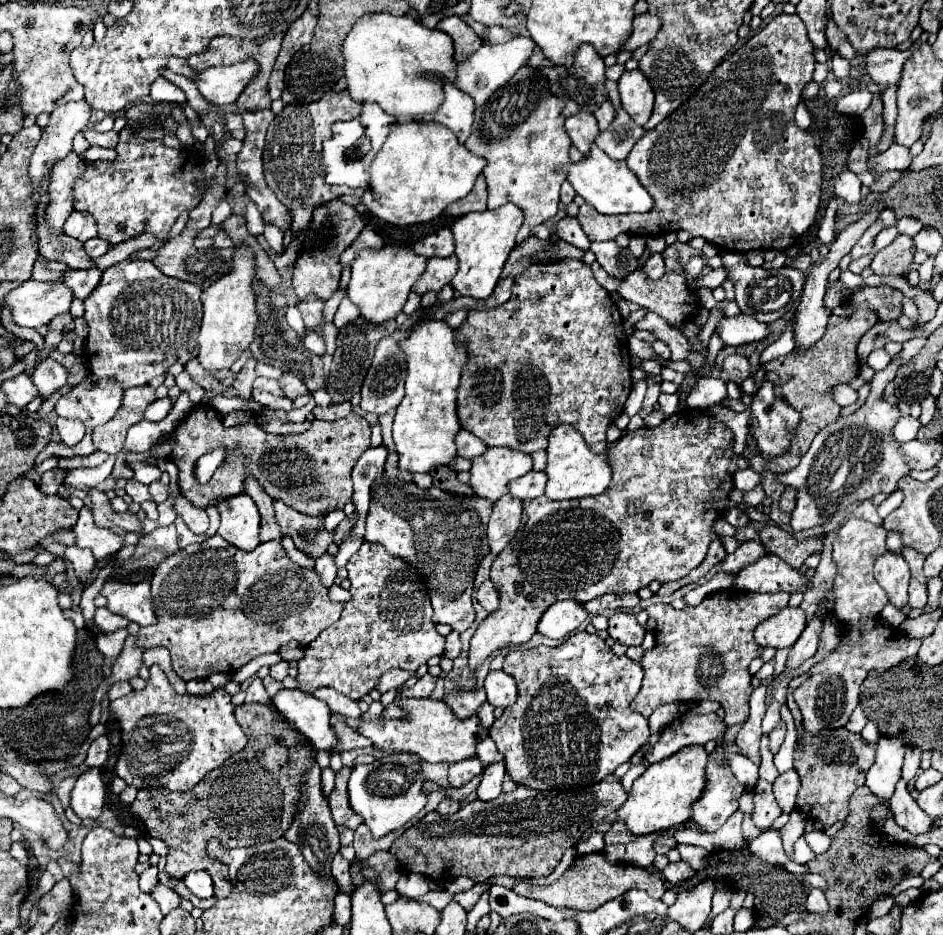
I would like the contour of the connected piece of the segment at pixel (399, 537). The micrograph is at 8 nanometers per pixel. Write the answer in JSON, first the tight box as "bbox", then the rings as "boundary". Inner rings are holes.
{"bbox":[365,476,495,632],"boundary":[[[381,476],[371,486],[371,508],[367,514],[365,540],[383,544],[391,556],[415,568],[431,594],[431,604],[435,610],[433,622],[443,622],[443,624],[449,624],[453,630],[463,632],[475,620],[475,610],[471,604],[473,578],[475,578],[475,570],[479,568],[479,562],[489,554],[487,524],[493,508],[495,508],[495,502],[479,496],[457,496],[453,492],[445,492],[439,488],[429,488],[425,492],[413,482],[407,484],[397,478]]]}

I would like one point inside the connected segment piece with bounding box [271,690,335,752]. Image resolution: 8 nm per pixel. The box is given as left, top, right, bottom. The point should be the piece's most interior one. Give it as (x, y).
(311, 717)

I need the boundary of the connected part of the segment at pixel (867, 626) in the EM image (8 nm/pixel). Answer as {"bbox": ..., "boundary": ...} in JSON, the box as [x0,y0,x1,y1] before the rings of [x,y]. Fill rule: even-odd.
{"bbox":[793,518,921,734],"boundary":[[[849,518],[835,534],[833,562],[837,566],[837,576],[835,576],[835,582],[833,582],[833,594],[835,594],[833,616],[841,622],[841,640],[837,644],[837,648],[829,654],[829,658],[813,664],[807,680],[793,690],[793,700],[803,714],[803,724],[813,734],[823,730],[823,728],[841,728],[841,726],[847,724],[849,714],[853,712],[853,708],[859,702],[859,686],[871,670],[883,672],[883,670],[899,664],[901,660],[905,660],[909,656],[915,656],[917,650],[919,650],[921,640],[911,640],[911,638],[903,636],[897,628],[887,628],[879,622],[879,612],[889,600],[887,600],[887,594],[883,592],[883,588],[879,588],[879,584],[873,578],[873,562],[879,556],[883,556],[883,552],[887,552],[887,548],[885,548],[885,528],[883,526],[875,526],[875,524],[869,524],[869,522],[859,520],[859,518]]]}

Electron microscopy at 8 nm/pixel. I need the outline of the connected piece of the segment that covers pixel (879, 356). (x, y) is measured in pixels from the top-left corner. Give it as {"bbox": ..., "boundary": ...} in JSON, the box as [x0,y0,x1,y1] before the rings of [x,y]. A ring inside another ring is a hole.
{"bbox":[867,348,891,372],"boundary":[[[879,348],[879,350],[873,350],[871,354],[869,354],[869,358],[867,358],[867,364],[875,370],[875,372],[879,372],[879,370],[883,370],[887,364],[891,362],[891,356],[883,350],[883,348]]]}

